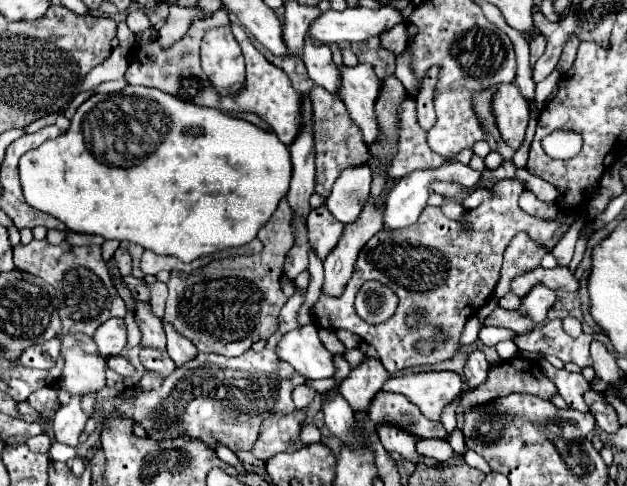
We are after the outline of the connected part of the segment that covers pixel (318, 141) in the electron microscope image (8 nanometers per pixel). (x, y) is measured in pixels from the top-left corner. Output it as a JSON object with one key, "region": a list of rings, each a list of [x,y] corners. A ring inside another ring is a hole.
{"region":[[[314,86],[310,92],[312,102],[312,136],[314,136],[314,148],[316,148],[316,192],[320,196],[328,196],[334,178],[338,178],[338,172],[342,168],[350,168],[352,164],[362,164],[372,160],[372,152],[366,146],[362,132],[352,122],[344,102],[336,96],[330,96],[324,88]]]}

